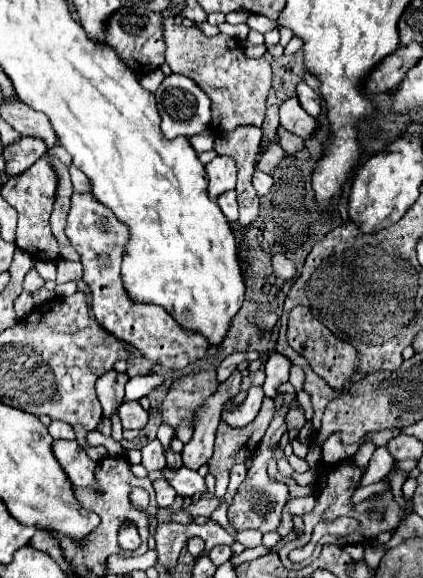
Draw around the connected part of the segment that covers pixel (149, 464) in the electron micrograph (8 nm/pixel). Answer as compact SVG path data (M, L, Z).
M153 439L151 443L147 443L143 449L143 467L147 471L155 471L155 469L165 469L165 451L163 451L163 445L159 439Z

